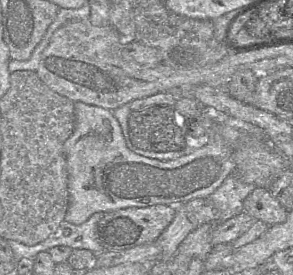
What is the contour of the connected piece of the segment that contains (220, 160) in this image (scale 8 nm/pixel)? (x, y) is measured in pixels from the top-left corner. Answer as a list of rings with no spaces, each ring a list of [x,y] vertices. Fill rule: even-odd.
[[[74,102],[75,126],[71,136],[64,143],[67,163],[67,185],[69,192],[65,220],[80,225],[94,213],[110,212],[130,207],[148,207],[163,204],[173,207],[186,204],[196,198],[210,196],[232,173],[236,171],[233,150],[219,135],[214,135],[205,146],[175,160],[151,159],[132,152],[126,144],[121,126],[111,110]]]

